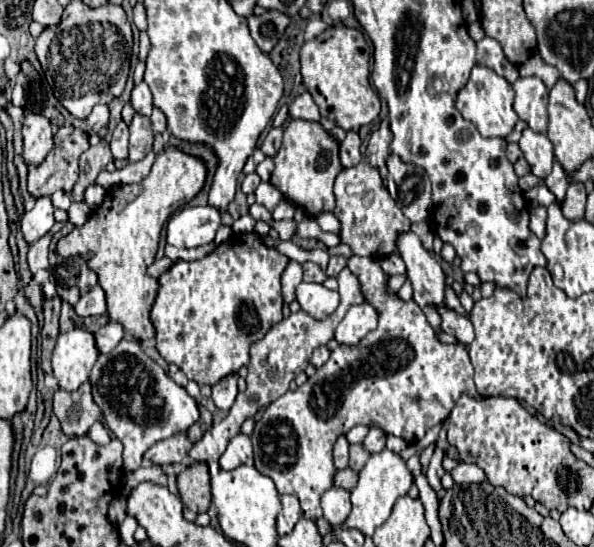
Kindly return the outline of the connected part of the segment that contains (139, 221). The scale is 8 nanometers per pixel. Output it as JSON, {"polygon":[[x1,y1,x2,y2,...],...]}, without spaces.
{"polygon":[[167,147,157,155,151,173,141,183,107,191,105,201,91,213,89,221,57,243,57,253,63,259,93,253,87,267,97,273,99,285,107,295,107,315,111,321,119,321,135,341,155,339,149,311,157,297,159,283,147,275,147,267,155,259,163,225,173,211,187,205,201,191,205,173,203,161,185,155,175,147]]}

